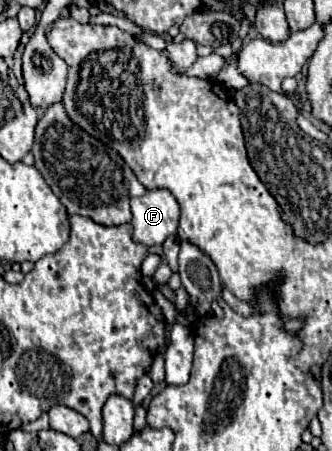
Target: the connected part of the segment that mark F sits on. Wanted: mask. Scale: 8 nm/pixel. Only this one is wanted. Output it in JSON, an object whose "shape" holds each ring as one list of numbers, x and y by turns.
{"shape":[[165,188,149,190,145,196,131,198,133,212,133,240,145,246,163,244,163,240,177,232,179,204]]}

